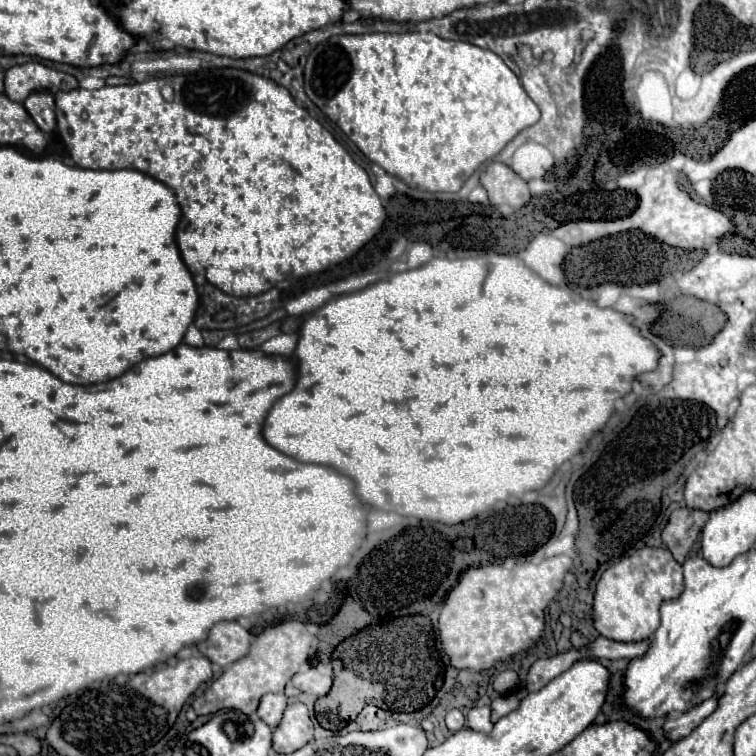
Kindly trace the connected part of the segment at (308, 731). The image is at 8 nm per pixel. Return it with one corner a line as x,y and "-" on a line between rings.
290,703
284,711
278,727
272,729
272,749
276,753
292,753
304,747
312,739
314,727
308,717
308,709
304,703

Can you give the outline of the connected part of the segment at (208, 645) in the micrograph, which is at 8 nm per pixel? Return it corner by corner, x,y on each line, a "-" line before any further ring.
220,621
208,631
206,641
196,643
196,649
212,663
226,667
248,653
250,637
252,635
236,621

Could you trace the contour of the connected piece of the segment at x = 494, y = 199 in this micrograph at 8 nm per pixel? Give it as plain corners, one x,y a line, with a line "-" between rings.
492,161
480,171
480,185
486,189
488,199
494,207
506,203
514,209
520,209
530,201
526,181
520,179
510,167
498,161

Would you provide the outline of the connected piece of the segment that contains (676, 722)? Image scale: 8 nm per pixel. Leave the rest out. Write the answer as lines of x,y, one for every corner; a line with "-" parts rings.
712,695
710,699
706,699
704,703
692,707
690,711
686,713
680,713
678,717
670,717
666,723
664,723
664,731
670,739
678,741
686,735
690,735
706,717
710,717
716,709
718,709
718,695

